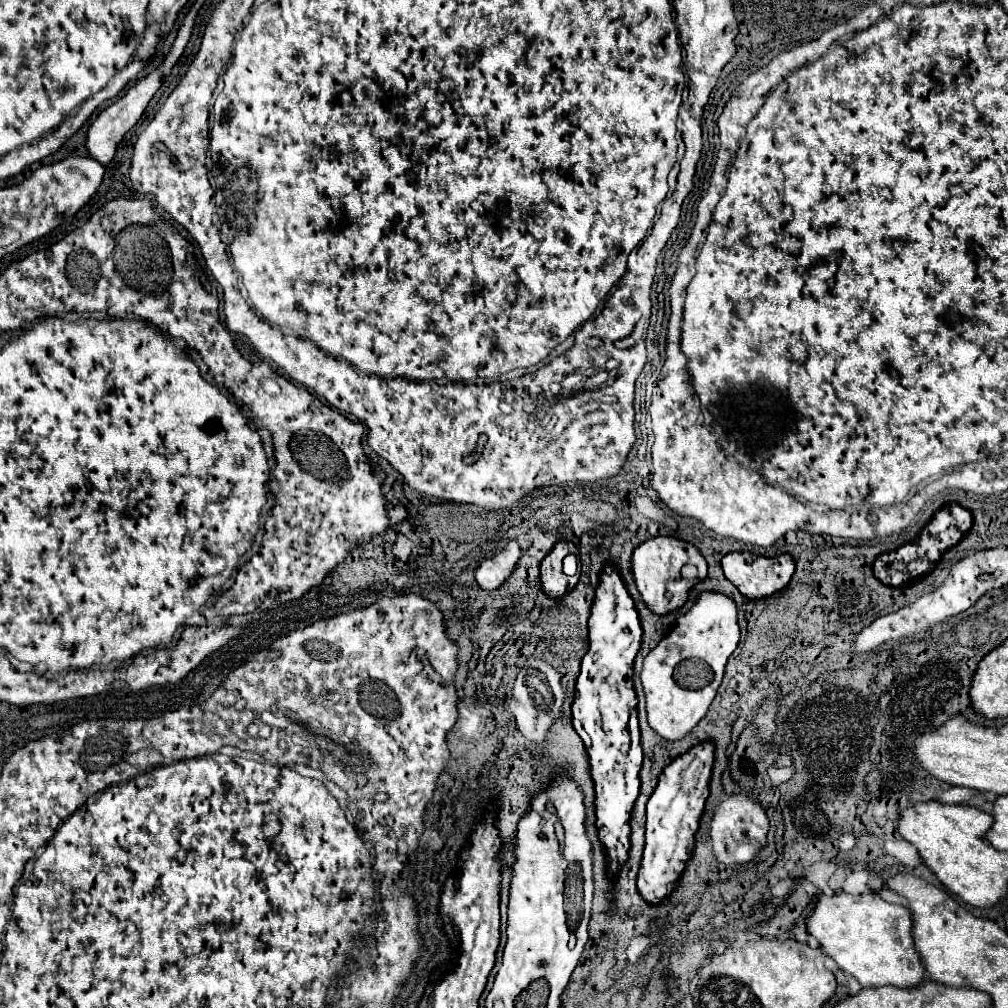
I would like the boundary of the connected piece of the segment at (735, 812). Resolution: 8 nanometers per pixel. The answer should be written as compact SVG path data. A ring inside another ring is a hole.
M745 791L739 795L731 795L725 799L713 819L711 819L711 843L713 843L713 853L715 857L725 863L725 865L741 865L751 861L759 849L765 845L765 835L769 829L769 821L765 815L765 809Z

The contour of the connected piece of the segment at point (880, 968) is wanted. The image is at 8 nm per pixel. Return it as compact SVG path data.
M841 891L831 897L821 893L807 917L807 931L819 941L821 951L833 957L841 971L853 975L863 987L915 987L925 977L925 969L913 947L909 909L887 903L875 893L849 895Z

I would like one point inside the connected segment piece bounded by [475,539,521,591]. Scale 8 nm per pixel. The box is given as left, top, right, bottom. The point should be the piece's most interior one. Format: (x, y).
(489, 575)

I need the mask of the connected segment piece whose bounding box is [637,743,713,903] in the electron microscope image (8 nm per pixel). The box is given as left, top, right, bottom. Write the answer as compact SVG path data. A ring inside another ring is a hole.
M703 743L677 757L659 777L657 789L647 803L647 831L637 889L647 903L661 903L679 881L683 867L693 849L693 835L699 827L705 799L709 795L709 779L713 767L713 745Z

